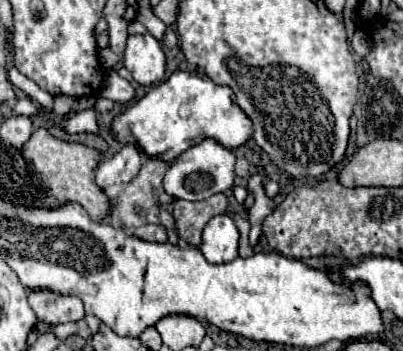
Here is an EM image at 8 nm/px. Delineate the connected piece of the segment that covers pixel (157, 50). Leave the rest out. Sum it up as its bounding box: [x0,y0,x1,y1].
[123,33,165,85]

